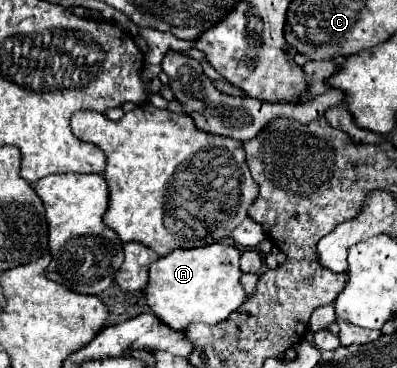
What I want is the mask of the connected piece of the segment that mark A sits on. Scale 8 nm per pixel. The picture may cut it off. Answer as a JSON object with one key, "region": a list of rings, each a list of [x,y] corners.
{"region":[[[210,244],[190,250],[172,250],[150,266],[152,282],[146,284],[150,310],[172,330],[186,330],[192,322],[218,324],[226,320],[246,300],[240,284],[240,250],[230,244]]]}

